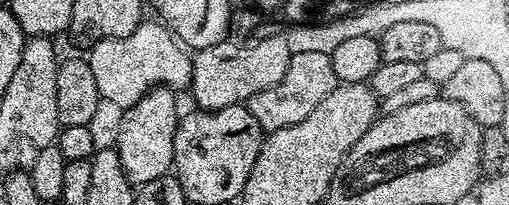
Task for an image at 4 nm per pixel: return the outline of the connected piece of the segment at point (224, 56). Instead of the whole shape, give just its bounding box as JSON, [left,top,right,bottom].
[188,34,290,112]

